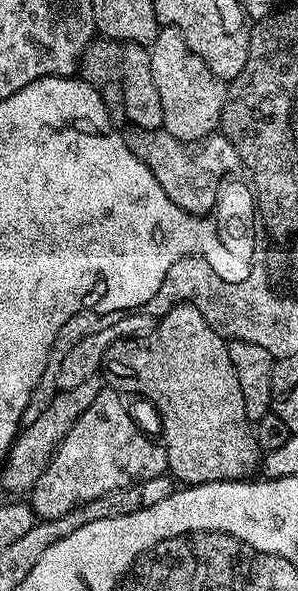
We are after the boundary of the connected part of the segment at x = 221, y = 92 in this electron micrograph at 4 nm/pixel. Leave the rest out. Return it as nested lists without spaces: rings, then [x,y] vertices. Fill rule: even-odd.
[[[159,27],[158,36],[148,48],[152,78],[160,90],[160,106],[164,106],[162,128],[178,140],[195,142],[215,135],[222,122],[227,81],[221,80],[184,42],[178,28]]]

